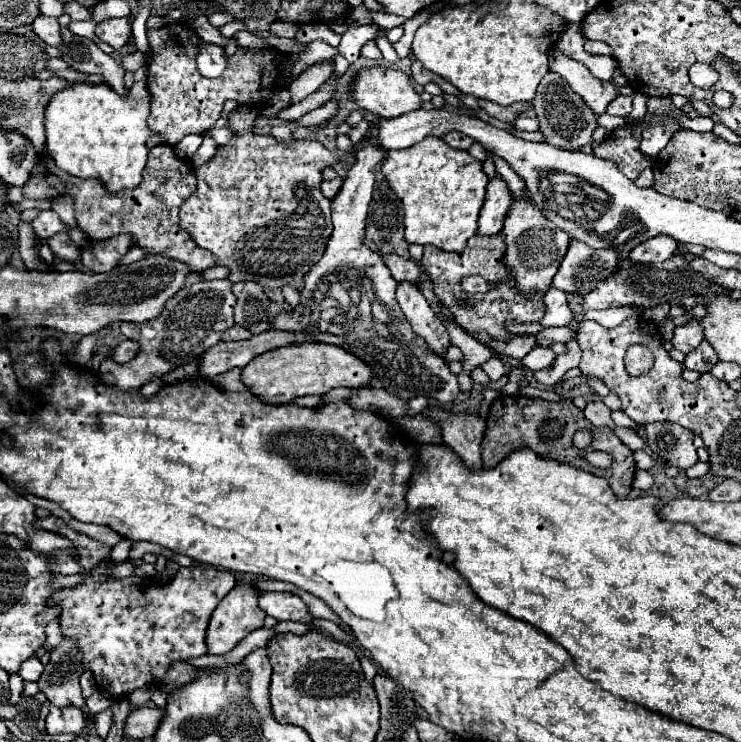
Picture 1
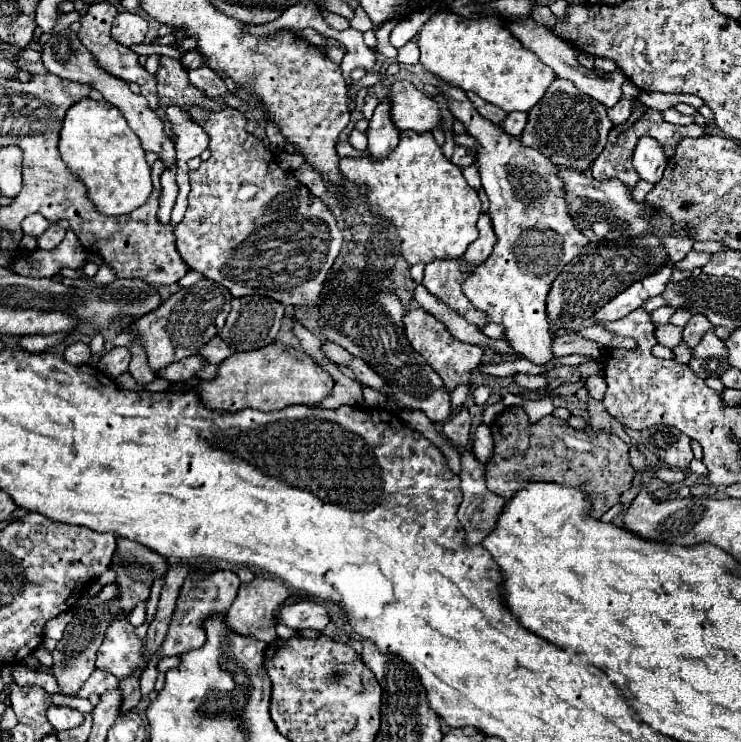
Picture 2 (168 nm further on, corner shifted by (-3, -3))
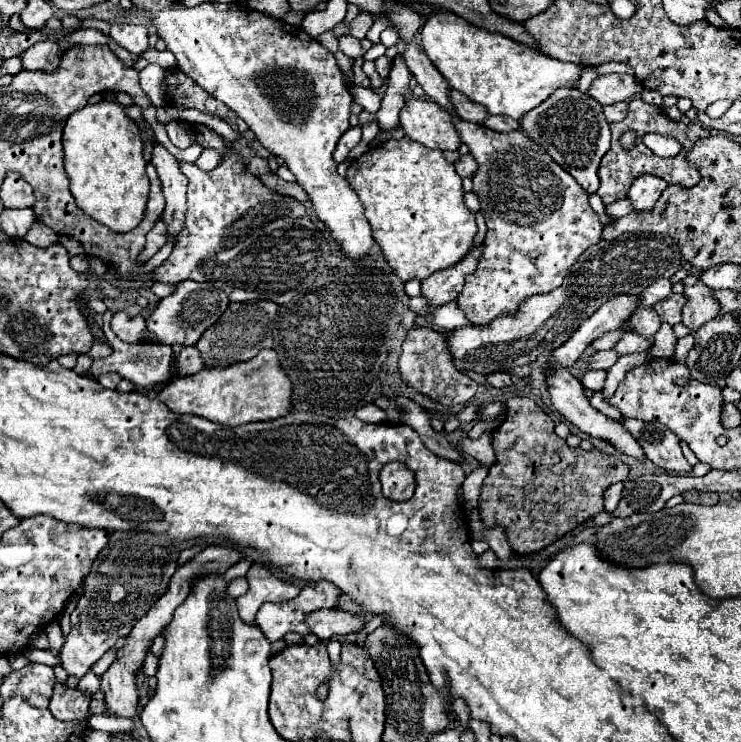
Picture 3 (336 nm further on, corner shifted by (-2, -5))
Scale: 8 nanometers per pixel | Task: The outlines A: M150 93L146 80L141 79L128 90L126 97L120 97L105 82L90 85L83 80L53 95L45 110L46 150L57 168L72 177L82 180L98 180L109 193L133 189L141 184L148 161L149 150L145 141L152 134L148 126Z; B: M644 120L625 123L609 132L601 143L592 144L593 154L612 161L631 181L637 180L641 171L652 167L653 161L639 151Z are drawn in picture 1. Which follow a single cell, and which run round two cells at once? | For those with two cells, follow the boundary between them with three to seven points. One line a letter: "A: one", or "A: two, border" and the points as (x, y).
A: one
B: one

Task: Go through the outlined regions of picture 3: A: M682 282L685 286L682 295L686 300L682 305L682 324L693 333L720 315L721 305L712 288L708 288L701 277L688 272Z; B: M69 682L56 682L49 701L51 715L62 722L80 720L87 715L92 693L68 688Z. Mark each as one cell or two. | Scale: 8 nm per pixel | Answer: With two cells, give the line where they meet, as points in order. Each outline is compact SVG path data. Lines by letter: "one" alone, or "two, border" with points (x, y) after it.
A: one
B: one

